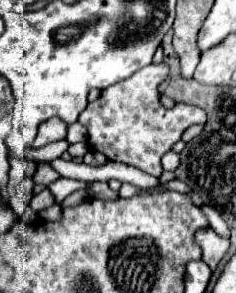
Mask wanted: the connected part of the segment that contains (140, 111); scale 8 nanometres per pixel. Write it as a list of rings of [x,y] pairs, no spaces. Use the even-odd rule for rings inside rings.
[[[151,63],[125,81],[111,85],[101,91],[95,103],[89,103],[81,113],[79,123],[89,131],[89,147],[103,153],[109,161],[119,161],[131,167],[137,167],[153,177],[161,177],[161,157],[167,153],[191,125],[205,125],[207,115],[203,109],[176,103],[172,108],[165,108],[159,101],[159,83],[169,75],[165,63]]]

